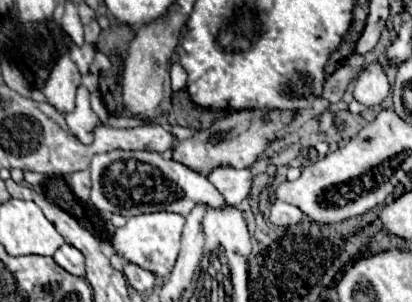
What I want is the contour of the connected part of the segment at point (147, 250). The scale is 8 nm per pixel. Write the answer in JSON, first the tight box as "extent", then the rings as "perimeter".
{"extent":[112,212,184,276],"perimeter":[[[156,212],[156,214],[140,214],[128,218],[128,224],[124,228],[118,228],[112,236],[112,246],[116,252],[124,252],[124,256],[154,272],[156,276],[168,276],[180,248],[180,234],[184,228],[184,216],[180,214],[168,214],[168,212]]]}

